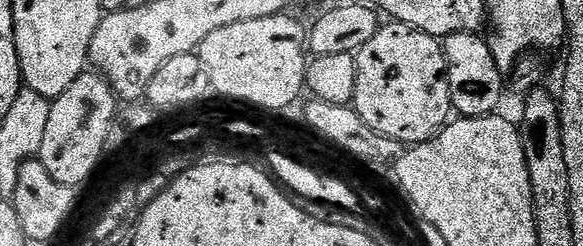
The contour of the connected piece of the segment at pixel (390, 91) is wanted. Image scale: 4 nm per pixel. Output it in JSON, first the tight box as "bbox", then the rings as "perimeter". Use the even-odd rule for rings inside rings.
{"bbox":[352,22,450,146],"perimeter":[[[385,22],[378,27],[375,38],[371,38],[371,42],[367,42],[361,48],[358,48],[355,55],[357,57],[357,73],[355,74],[355,94],[353,95],[352,107],[357,109],[359,118],[363,118],[363,122],[367,122],[367,126],[371,126],[371,130],[375,130],[387,138],[395,138],[403,146],[412,146],[414,144],[426,144],[426,142],[432,140],[446,124],[450,123],[449,73],[445,71],[445,50],[442,41],[438,39],[438,37],[432,36],[431,34],[423,34],[419,30],[415,30],[406,24]]]}

